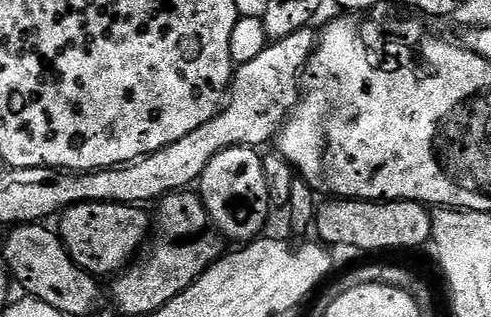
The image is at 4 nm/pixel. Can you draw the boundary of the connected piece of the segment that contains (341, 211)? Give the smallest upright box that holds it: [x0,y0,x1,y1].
[316,199,434,249]

